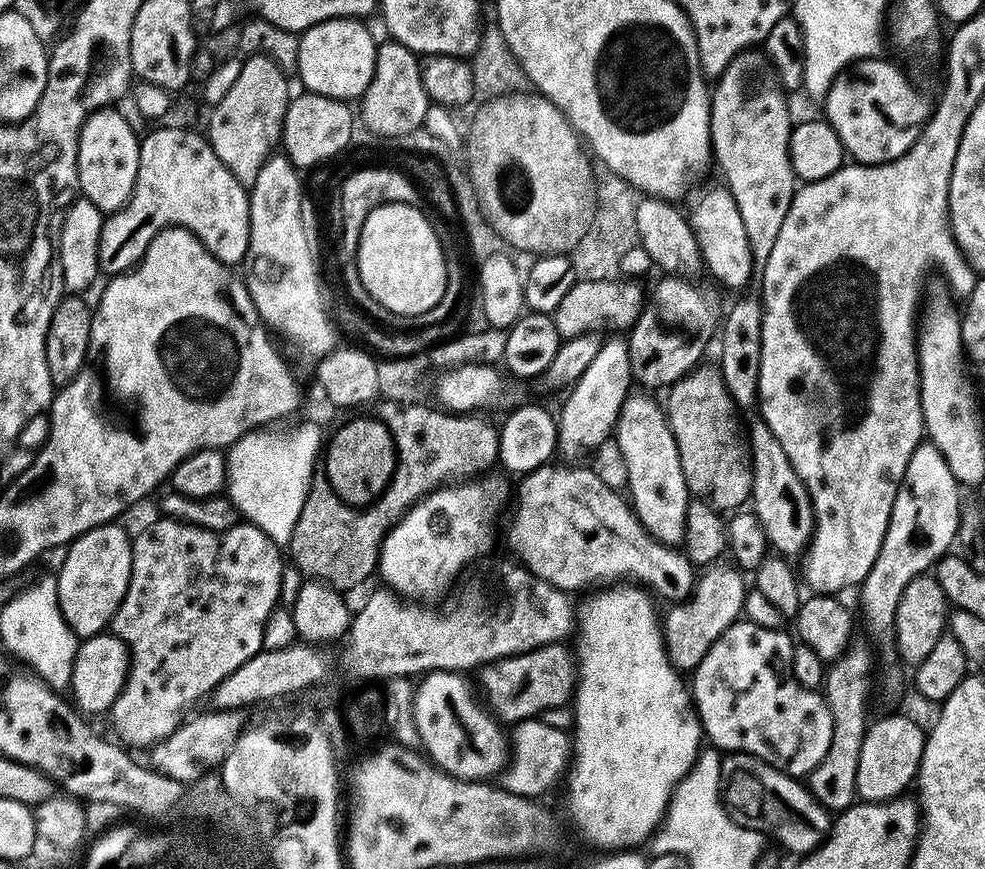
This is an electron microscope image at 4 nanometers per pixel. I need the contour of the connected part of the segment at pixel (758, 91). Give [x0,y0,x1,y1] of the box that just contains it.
[710,51,798,270]

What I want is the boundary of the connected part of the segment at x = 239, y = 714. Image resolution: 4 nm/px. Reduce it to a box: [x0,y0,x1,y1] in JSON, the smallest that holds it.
[150,710,246,786]

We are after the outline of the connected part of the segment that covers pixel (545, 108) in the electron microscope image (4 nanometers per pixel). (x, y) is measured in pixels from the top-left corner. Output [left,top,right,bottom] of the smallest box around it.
[466,91,598,257]

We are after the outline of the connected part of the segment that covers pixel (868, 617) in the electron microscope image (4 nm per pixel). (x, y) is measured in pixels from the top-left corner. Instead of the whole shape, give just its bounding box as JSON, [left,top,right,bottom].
[858,442,961,651]

